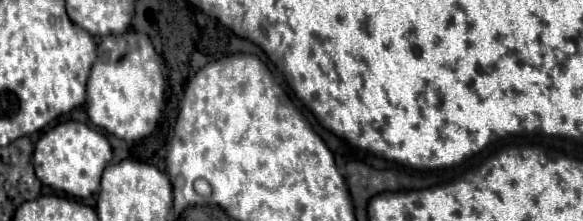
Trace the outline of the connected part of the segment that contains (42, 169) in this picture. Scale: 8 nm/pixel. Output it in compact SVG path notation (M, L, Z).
M66 121L50 129L40 137L34 149L34 170L36 177L74 199L86 199L100 187L104 167L112 160L112 148L106 137L84 123Z

